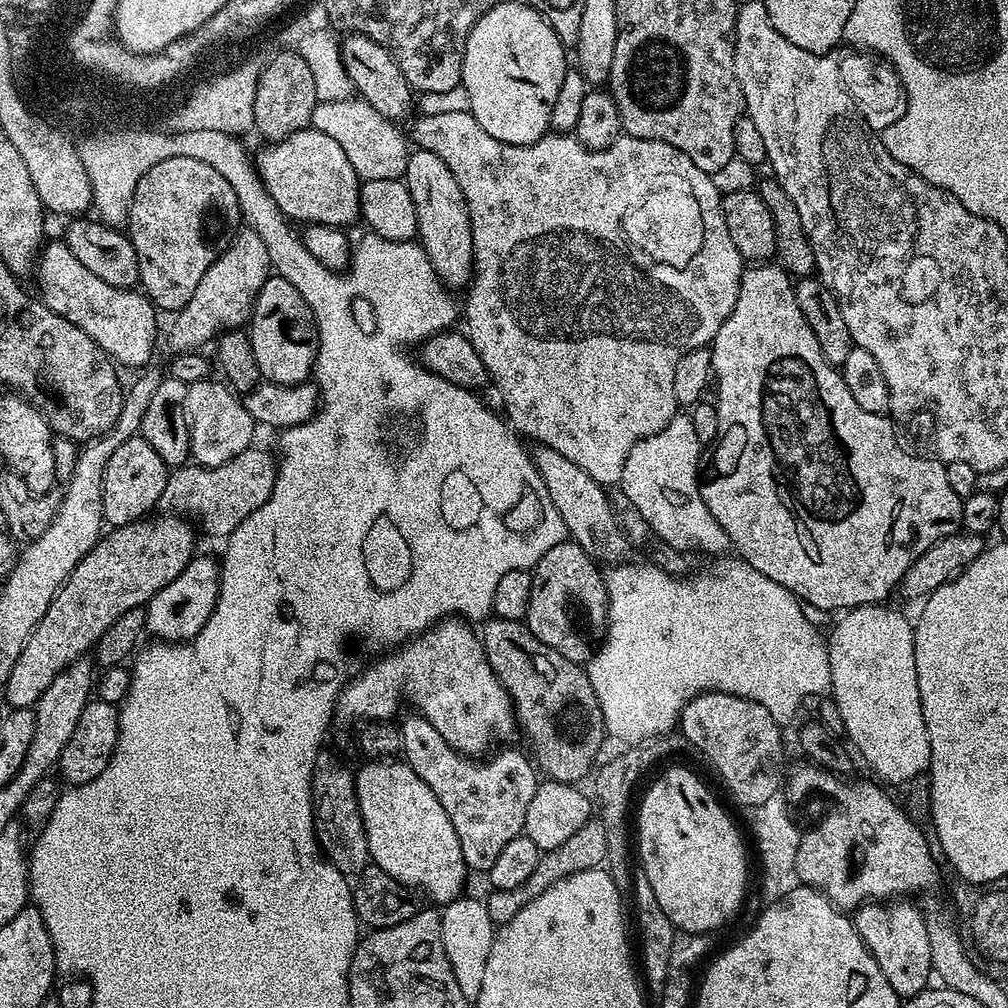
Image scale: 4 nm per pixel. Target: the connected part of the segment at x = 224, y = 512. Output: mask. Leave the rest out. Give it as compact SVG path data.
M259 446L242 450L238 458L230 458L230 462L222 466L201 468L199 464L189 462L173 467L169 471L159 507L195 522L201 533L209 532L212 536L227 538L247 516L258 510L258 506L268 501L276 485L277 467L277 457L272 457Z

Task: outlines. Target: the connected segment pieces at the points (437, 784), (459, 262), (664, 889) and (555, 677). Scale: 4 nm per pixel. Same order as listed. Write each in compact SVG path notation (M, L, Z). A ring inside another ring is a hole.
M411 715L398 724L403 763L412 767L414 774L434 790L434 798L442 802L442 810L446 810L454 834L458 834L464 863L473 873L487 874L506 842L524 831L526 810L538 783L537 769L525 753L524 757L518 749L508 748L512 746L501 747L496 750L501 752L493 751L487 758L463 756L448 745L425 716Z
M416 148L408 153L402 181L413 198L414 214L417 215L418 243L426 250L430 266L434 266L445 288L467 289L472 282L474 238L466 198L462 194L462 186L458 186L458 178L454 178L450 166L446 166L446 162L438 158L438 154L425 148Z
M668 768L648 789L640 800L640 813L634 820L634 844L640 847L639 867L646 874L650 882L650 890L654 890L654 898L658 898L658 906L662 906L662 914L670 918L673 929L681 932L702 932L705 934L715 933L715 928L720 928L740 908L744 900L744 887L748 884L748 860L744 857L744 844L740 841L740 832L736 824L724 813L724 808L712 797L712 792L691 772L688 768Z
M498 615L483 621L482 643L484 653L494 670L494 674L502 682L512 700L512 710L516 713L519 731L524 732L528 744L532 747L531 759L535 767L547 779L557 780L563 784L576 784L593 771L592 763L600 752L600 747L606 741L604 719L598 698L594 694L594 686L590 686L587 671L581 665L575 664L570 658L562 658L558 650L550 650L539 638L528 629L527 623L518 620L507 620Z

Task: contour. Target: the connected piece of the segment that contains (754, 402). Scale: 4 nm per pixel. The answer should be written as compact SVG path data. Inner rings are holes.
M756 262L745 267L740 279L738 302L734 302L730 318L722 322L710 347L714 388L716 384L714 405L718 416L718 434L709 451L712 453L709 456L707 453L698 473L700 493L702 502L706 502L706 510L714 514L714 522L718 522L718 526L722 526L722 530L728 535L729 545L740 551L737 552L739 559L754 566L758 574L766 574L770 582L786 586L786 590L795 592L801 601L820 606L831 614L849 608L860 608L863 604L884 604L887 596L895 588L897 591L901 587L904 575L908 573L910 566L914 566L916 559L926 554L926 550L930 550L934 542L961 531L960 519L964 501L958 494L954 494L949 480L946 479L944 464L924 454L911 456L910 453L903 452L896 441L897 429L893 421L879 412L862 410L862 406L854 402L854 394L850 394L850 386L846 386L843 371L829 364L822 354L822 346L818 346L818 338L798 306L793 277L785 272L779 263Z

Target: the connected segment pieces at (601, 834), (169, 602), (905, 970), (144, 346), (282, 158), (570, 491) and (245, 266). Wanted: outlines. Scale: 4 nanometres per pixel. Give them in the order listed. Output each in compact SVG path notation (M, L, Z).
M593 818L582 826L582 830L577 830L567 842L562 842L562 846L549 852L541 852L538 866L534 866L534 874L530 874L530 878L526 878L526 882L522 882L522 886L514 886L514 890L489 891L486 905L492 923L502 926L506 922L510 922L510 918L514 918L514 914L518 914L518 910L522 910L522 906L526 906L526 902L532 900L534 896L542 894L542 890L554 886L554 882L575 872L601 867L606 858L605 831L600 825L599 819Z
M197 555L174 582L162 586L154 598L146 605L146 628L153 632L155 639L160 642L183 642L192 640L200 633L202 626L216 610L222 587L222 568L208 556Z
M893 898L883 902L869 902L860 905L854 912L856 933L868 947L869 954L878 962L886 982L897 996L916 996L929 987L933 979L932 959L930 958L930 934L926 934L926 916L904 898Z
M49 239L43 245L34 269L36 284L40 287L40 292L38 291L39 299L44 301L47 308L54 310L54 314L66 318L68 322L72 322L74 326L84 330L117 365L122 368L123 366L136 368L135 370L145 367L153 359L152 348L158 334L158 322L156 320L158 312L153 302L135 289L110 286L108 282L102 281L102 278L91 273L78 258L75 258L63 239L51 240Z
M306 127L290 134L284 140L277 140L271 146L264 146L254 160L270 198L287 216L289 221L304 220L314 224L335 224L349 226L360 216L359 192L362 183L359 174L350 166L346 150L330 138L330 134Z
M535 445L530 458L542 476L544 489L550 494L551 502L569 530L569 537L582 546L589 556L602 562L606 560L608 564L619 563L624 558L625 550L628 550L627 537L617 526L611 497L605 487L590 478L590 474L586 474L580 466L575 466L574 462L544 445Z
M241 227L233 236L231 244L210 266L210 270L206 270L202 282L198 282L198 290L194 290L194 298L190 298L188 305L173 315L174 322L166 334L166 348L170 352L169 355L175 356L197 351L206 342L211 343L216 337L219 337L221 332L236 330L247 325L259 292L271 272L272 263L270 254L266 254L266 242L262 242L262 238L258 238L258 234L253 228Z

